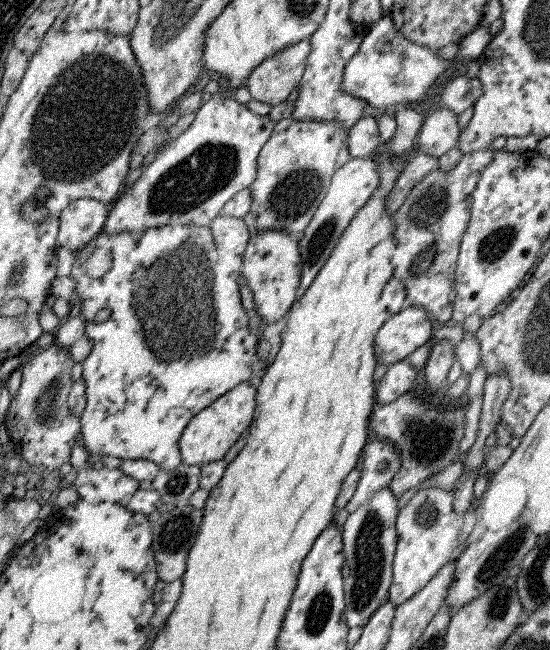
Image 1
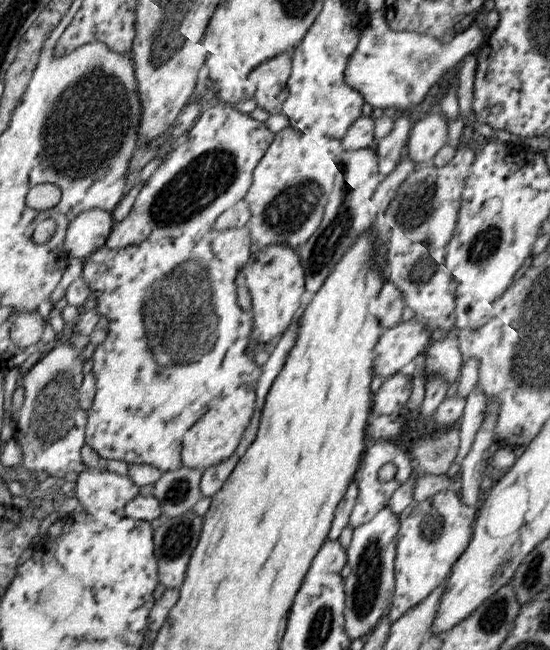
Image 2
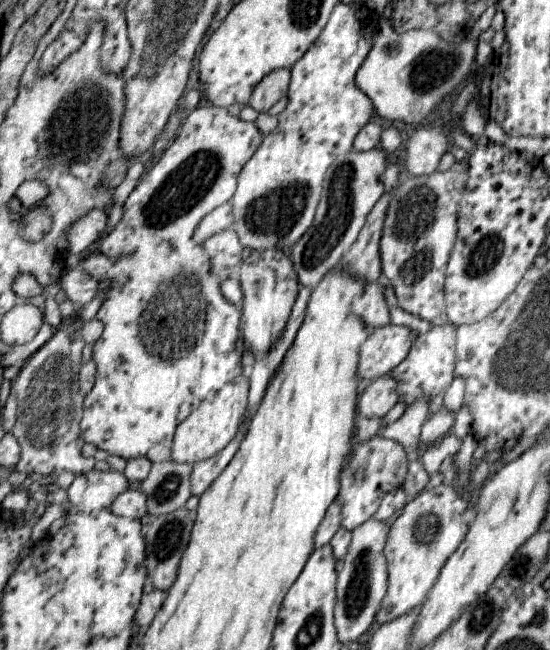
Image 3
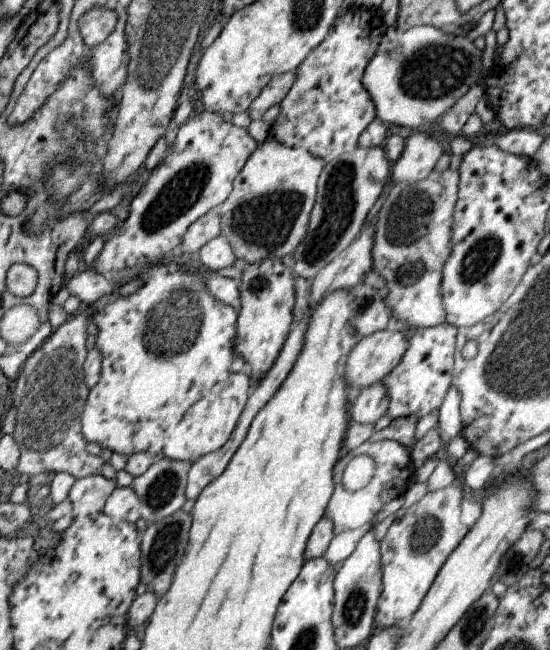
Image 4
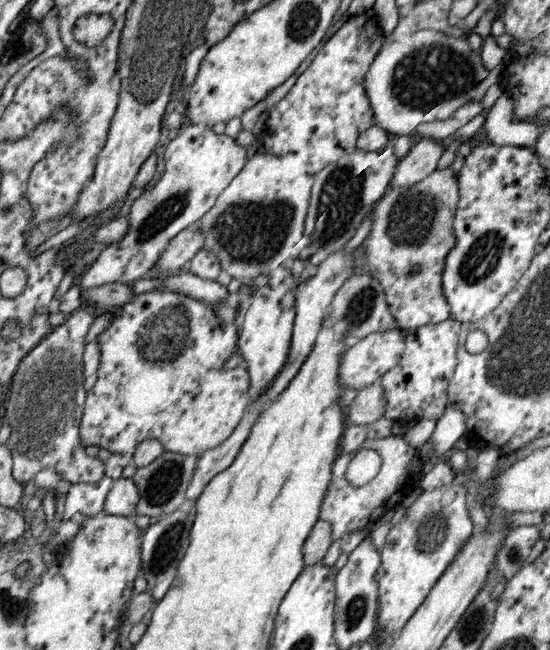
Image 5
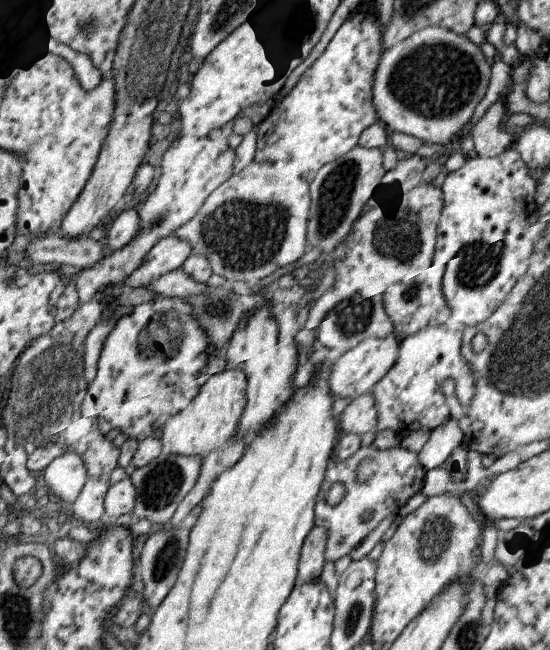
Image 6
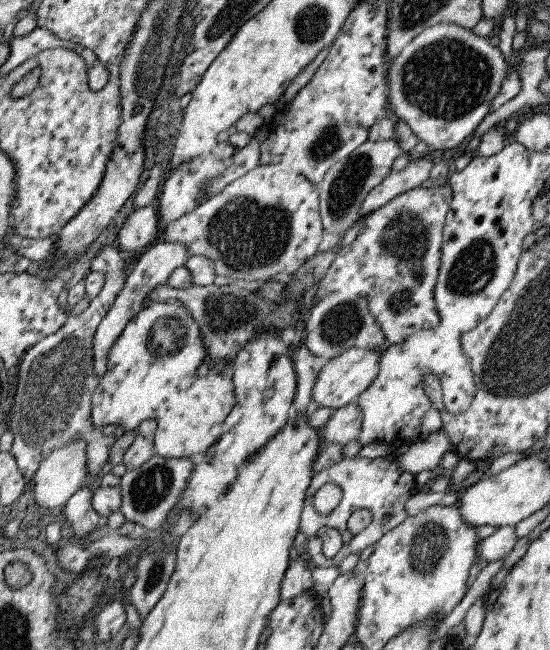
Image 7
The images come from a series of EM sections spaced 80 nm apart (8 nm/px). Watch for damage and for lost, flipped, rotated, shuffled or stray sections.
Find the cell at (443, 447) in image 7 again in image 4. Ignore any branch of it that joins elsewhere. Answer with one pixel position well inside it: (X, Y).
(449, 422)

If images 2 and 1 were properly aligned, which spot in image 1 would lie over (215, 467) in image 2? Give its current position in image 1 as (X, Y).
(210, 462)

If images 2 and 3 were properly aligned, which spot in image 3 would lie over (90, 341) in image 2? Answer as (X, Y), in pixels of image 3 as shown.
(85, 336)

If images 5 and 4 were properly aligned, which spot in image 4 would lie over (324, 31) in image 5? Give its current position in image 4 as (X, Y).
(330, 25)

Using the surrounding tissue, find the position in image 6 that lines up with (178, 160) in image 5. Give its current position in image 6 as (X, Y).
(176, 158)

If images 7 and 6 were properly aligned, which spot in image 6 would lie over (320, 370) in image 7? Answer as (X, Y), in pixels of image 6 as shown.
(328, 366)

